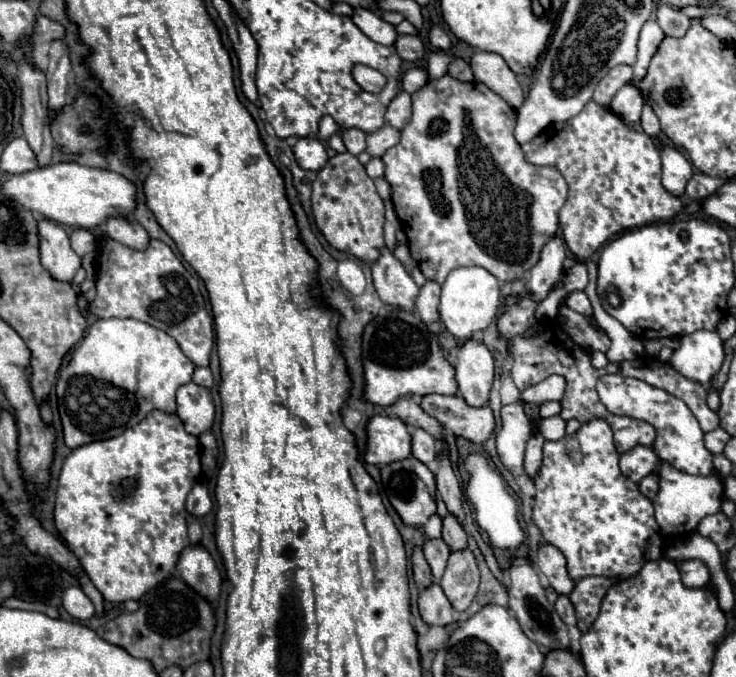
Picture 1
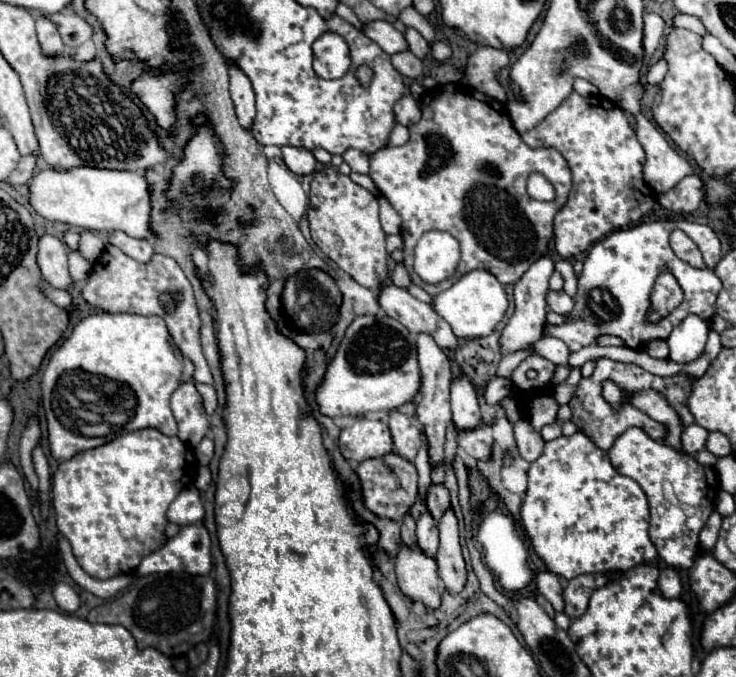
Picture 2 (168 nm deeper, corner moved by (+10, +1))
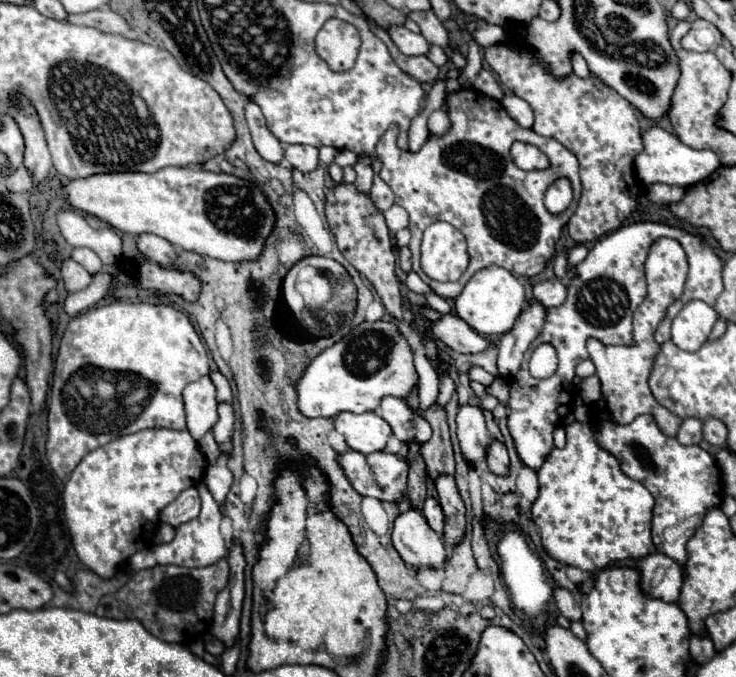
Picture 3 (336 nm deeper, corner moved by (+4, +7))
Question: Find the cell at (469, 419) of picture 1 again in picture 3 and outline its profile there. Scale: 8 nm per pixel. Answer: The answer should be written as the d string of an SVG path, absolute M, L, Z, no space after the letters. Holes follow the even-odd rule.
M493 440L491 446L489 446L489 452L487 452L487 466L493 474L497 476L507 476L509 474L509 456L507 456L507 448Z

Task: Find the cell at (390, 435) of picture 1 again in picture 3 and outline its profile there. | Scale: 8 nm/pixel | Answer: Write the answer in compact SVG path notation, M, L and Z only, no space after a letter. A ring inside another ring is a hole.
M341 412L339 416L335 416L333 426L345 438L347 446L361 454L383 450L387 438L391 436L389 424L375 412Z

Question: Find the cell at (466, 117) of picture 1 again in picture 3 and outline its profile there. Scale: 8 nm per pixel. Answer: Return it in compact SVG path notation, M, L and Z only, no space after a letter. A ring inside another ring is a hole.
M471 88L451 94L447 102L453 126L443 138L429 136L423 148L413 154L397 146L399 130L397 124L391 124L389 130L377 142L375 154L383 162L381 178L393 190L395 204L403 206L409 214L409 250L413 254L413 272L417 272L439 296L455 300L455 296L459 296L467 280L479 268L495 264L509 270L517 278L533 278L543 272L549 258L555 254L555 242L561 236L561 228L567 224L567 220L577 208L581 196L581 182L577 158L557 140L521 128L515 120L511 120L501 102L487 98ZM515 140L535 144L541 152L549 156L551 168L531 172L517 168L509 154L509 148ZM559 176L567 176L571 180L573 204L565 214L553 216L547 212L543 196L545 190ZM435 220L453 224L467 240L469 266L465 274L455 282L431 280L419 266L421 236L425 228Z

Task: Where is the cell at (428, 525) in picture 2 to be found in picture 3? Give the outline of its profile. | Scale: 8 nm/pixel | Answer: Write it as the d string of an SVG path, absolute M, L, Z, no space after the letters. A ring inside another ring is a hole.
M431 496L425 500L423 504L423 516L427 518L429 526L437 532L437 534L443 534L443 510L441 510L441 504L437 500L433 500Z

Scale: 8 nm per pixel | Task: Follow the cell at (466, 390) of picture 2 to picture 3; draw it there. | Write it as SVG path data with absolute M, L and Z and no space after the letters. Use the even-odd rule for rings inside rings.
M461 406L459 408L457 436L459 436L463 460L469 466L477 464L479 460L485 460L487 448L491 444L491 436L487 432L481 408L477 408L477 406Z

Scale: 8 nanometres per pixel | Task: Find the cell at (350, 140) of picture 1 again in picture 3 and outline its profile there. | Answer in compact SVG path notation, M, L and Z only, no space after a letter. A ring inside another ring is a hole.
M363 158L359 164L355 164L355 172L357 172L357 178L355 178L355 182L353 182L353 184L359 188L359 192L369 194L371 184L373 184L371 160L369 160L369 158Z

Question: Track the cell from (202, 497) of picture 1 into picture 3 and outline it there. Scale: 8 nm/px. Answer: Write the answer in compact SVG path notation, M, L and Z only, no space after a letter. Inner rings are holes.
M187 488L177 496L177 500L173 500L169 506L165 506L161 510L159 518L161 518L161 522L167 522L169 526L177 528L177 526L197 518L199 510L201 510L201 500L197 494L197 488Z

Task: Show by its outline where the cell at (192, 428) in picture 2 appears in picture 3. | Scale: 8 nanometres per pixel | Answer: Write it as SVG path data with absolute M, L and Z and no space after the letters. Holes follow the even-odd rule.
M203 376L197 382L191 382L183 390L185 400L185 414L187 414L187 428L195 440L201 440L205 432L213 428L217 422L217 400L215 400L215 386L209 376Z

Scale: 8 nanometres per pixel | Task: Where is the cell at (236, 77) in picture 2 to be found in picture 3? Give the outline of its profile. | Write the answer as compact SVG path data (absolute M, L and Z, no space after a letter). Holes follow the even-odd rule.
M249 102L245 106L245 116L247 116L251 136L253 136L255 150L263 156L263 160L273 162L273 164L281 164L283 162L283 146L273 136L273 132L267 128L261 108L255 102Z

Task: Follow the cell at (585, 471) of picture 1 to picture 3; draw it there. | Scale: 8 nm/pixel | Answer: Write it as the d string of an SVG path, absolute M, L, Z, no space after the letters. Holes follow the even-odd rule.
M571 422L565 426L565 430L567 446L561 450L553 448L545 464L537 472L541 488L539 498L533 504L533 520L541 530L545 550L555 560L589 572L603 570L613 562L639 560L647 554L653 554L655 546L651 542L651 510L655 506L655 500L651 492L643 484L631 480L621 472L617 458L595 442L595 436L587 424Z

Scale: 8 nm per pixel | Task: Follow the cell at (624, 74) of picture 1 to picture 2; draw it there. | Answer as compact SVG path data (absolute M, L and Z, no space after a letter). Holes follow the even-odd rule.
M577 78L577 80L575 80L575 92L577 92L577 94L581 94L583 98L587 98L587 96L593 96L593 94L597 94L599 90L597 90L597 86L593 86L591 82Z

